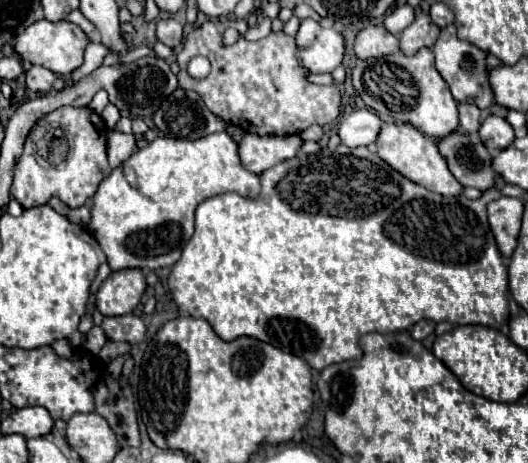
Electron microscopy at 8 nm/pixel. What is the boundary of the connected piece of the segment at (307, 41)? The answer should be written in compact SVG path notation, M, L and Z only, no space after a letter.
M303 19L295 41L299 61L309 73L331 73L341 65L345 47L335 29L325 29L315 19Z

